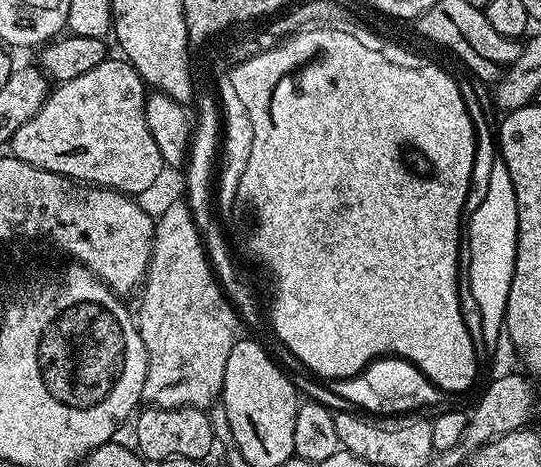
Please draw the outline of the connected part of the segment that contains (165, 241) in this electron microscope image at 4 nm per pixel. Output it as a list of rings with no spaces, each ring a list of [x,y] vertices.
[[[179,199],[179,201],[173,202],[172,205],[165,206],[163,214],[158,214],[158,216],[155,217],[155,242],[151,248],[151,263],[147,268],[146,278],[141,286],[141,294],[142,293],[143,302],[139,305],[139,313],[137,309],[137,324],[139,326],[139,334],[141,335],[141,343],[145,343],[145,351],[147,352],[147,370],[145,371],[143,401],[146,402],[148,406],[157,409],[210,410],[212,406],[220,400],[223,392],[225,363],[229,363],[229,351],[236,343],[237,334],[235,334],[235,332],[238,331],[239,327],[241,328],[241,321],[236,314],[235,306],[229,302],[227,294],[215,276],[212,263],[207,257],[207,251],[199,235],[197,223],[194,222],[193,215],[190,213],[190,207],[187,205],[186,200]]]

